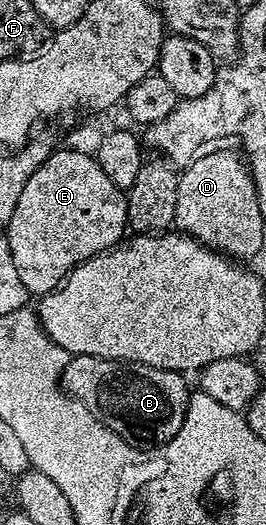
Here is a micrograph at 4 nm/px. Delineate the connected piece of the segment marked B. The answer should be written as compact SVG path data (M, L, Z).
M74 355L60 369L60 385L74 400L80 402L100 423L107 425L129 445L157 447L175 437L186 418L191 390L181 372L137 365L134 361L109 361L96 355Z

